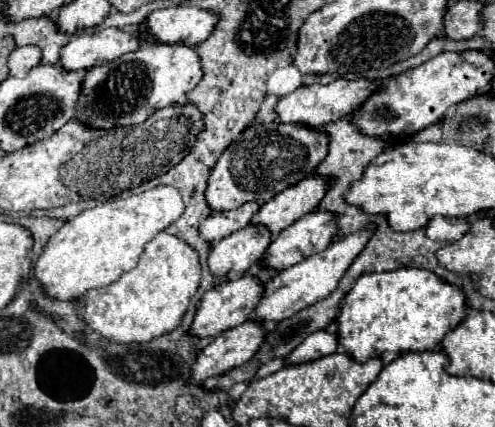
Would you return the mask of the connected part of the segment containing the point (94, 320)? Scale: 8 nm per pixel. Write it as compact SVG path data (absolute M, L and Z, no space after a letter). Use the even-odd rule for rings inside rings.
M162 230L152 242L146 244L136 268L124 272L116 282L84 294L82 320L116 344L148 342L178 328L188 310L190 298L198 290L198 284L198 252L188 242L172 234L172 230Z

